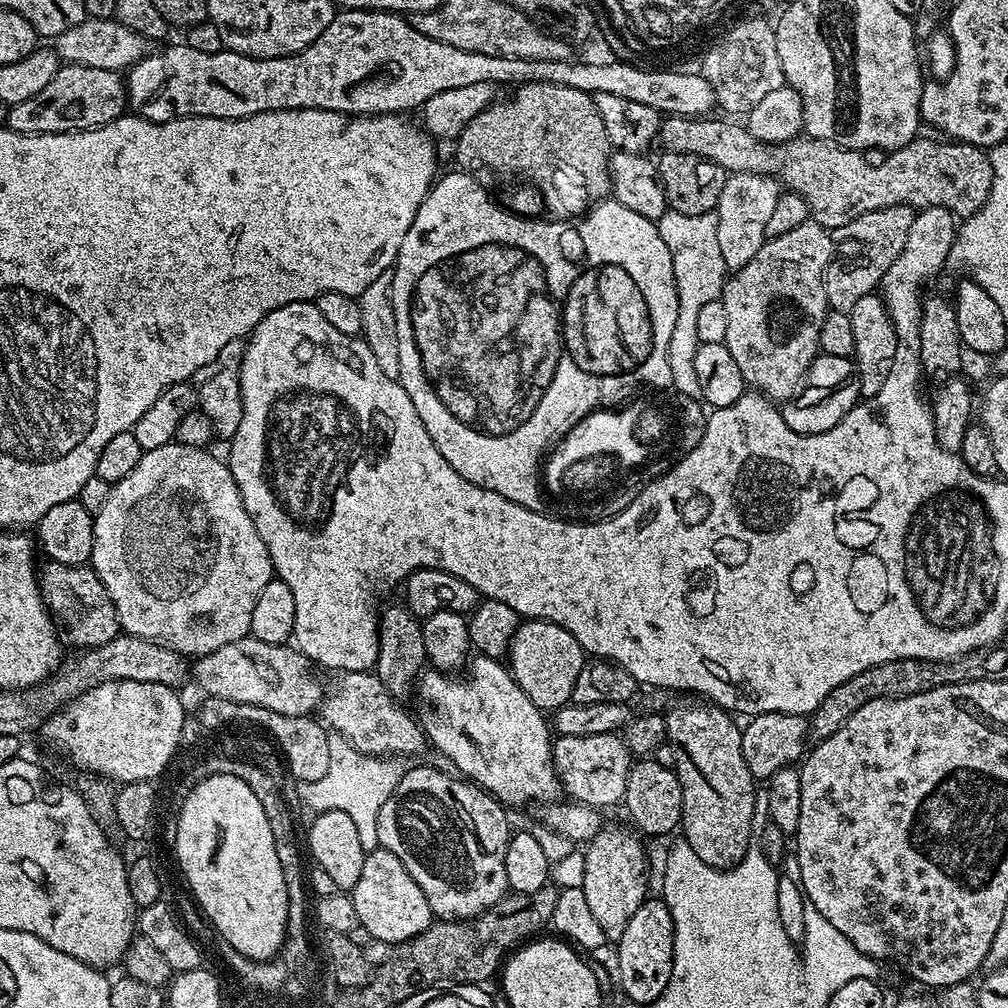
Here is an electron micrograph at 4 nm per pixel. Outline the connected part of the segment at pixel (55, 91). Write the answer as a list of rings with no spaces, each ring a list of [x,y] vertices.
[[[64,64],[50,78],[50,83],[38,90],[34,98],[11,105],[7,127],[22,136],[42,132],[71,132],[86,128],[101,128],[125,115],[129,107],[126,80],[119,72],[100,70],[94,66]]]

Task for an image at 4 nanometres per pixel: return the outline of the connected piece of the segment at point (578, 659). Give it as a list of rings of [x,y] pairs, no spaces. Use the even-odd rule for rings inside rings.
[[[529,619],[521,623],[513,636],[511,649],[506,657],[518,686],[524,691],[526,698],[530,698],[530,702],[534,702],[534,706],[541,710],[563,708],[571,701],[574,682],[578,682],[578,674],[582,674],[585,659],[584,647],[577,642],[574,634],[570,634],[562,626],[551,624],[549,620]]]

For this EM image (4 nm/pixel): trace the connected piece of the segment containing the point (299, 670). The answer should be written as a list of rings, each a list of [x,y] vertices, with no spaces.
[[[249,634],[199,657],[194,664],[194,680],[196,676],[196,684],[205,697],[217,696],[235,704],[262,706],[287,716],[307,716],[314,712],[315,706],[317,709],[322,696],[312,671],[308,657],[295,647],[262,642]]]

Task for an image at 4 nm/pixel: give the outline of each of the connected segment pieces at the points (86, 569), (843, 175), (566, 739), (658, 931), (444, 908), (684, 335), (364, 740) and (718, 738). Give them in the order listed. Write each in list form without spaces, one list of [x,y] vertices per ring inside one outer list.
[[[48,560],[39,565],[38,579],[42,585],[45,604],[58,617],[59,623],[68,627],[67,643],[69,640],[70,643],[77,644],[77,649],[87,650],[102,646],[121,635],[120,619],[114,602],[91,566],[59,564]]]
[[[665,115],[660,121],[660,133],[658,135],[658,144],[663,151],[673,152],[674,154],[694,154],[695,156],[701,156],[707,160],[713,160],[718,166],[722,166],[725,173],[737,173],[737,172],[753,172],[756,175],[762,176],[774,176],[780,181],[781,185],[787,191],[798,194],[806,202],[808,207],[808,214],[811,219],[815,220],[824,229],[835,230],[846,226],[850,222],[854,222],[854,218],[862,218],[862,214],[870,214],[874,210],[882,210],[883,208],[889,208],[895,204],[908,204],[914,210],[922,208],[945,208],[950,210],[953,216],[957,218],[967,218],[975,214],[978,209],[984,205],[986,198],[990,194],[990,186],[992,185],[992,157],[987,151],[973,144],[961,144],[959,142],[944,142],[948,144],[939,144],[936,140],[923,140],[923,138],[917,138],[912,140],[906,146],[901,148],[893,148],[887,153],[885,162],[882,166],[870,166],[866,162],[859,151],[845,150],[842,146],[837,144],[831,144],[825,140],[814,140],[811,138],[797,138],[795,140],[785,140],[783,144],[766,144],[763,140],[759,140],[758,137],[754,137],[748,131],[747,127],[744,127],[737,122],[731,122],[727,124],[724,120],[710,120],[712,118],[693,118],[691,116],[684,115]]]
[[[616,732],[589,736],[556,736],[552,745],[552,763],[560,778],[563,791],[578,804],[588,804],[605,810],[611,804],[619,805],[624,799],[626,778],[630,774],[634,757],[624,744],[623,735]]]
[[[645,899],[644,904],[638,906],[634,918],[630,918],[626,930],[622,930],[622,938],[615,945],[620,988],[640,1006],[654,1002],[662,994],[662,990],[666,990],[674,962],[674,922],[670,918],[670,910],[663,899],[652,899]]]
[[[409,767],[404,773],[402,782],[398,782],[394,794],[390,794],[390,798],[386,798],[386,806],[382,806],[382,810],[378,810],[378,845],[390,850],[390,854],[394,854],[394,858],[398,858],[398,862],[402,862],[402,866],[406,866],[410,878],[414,878],[414,882],[418,882],[422,894],[426,894],[426,902],[430,902],[433,913],[437,917],[445,920],[466,920],[479,916],[487,908],[492,908],[499,900],[503,900],[509,891],[506,878],[506,850],[508,849],[510,831],[508,832],[508,816],[504,813],[507,812],[505,805],[467,779],[452,776],[447,776],[446,773],[439,772],[436,768]]]
[[[669,210],[658,221],[662,242],[666,242],[666,250],[670,250],[678,294],[678,322],[674,322],[674,334],[670,334],[668,347],[672,388],[695,400],[702,397],[702,386],[694,371],[694,354],[698,354],[701,345],[696,330],[698,314],[706,302],[721,299],[726,283],[726,269],[722,262],[721,247],[718,246],[718,220],[715,211],[706,214],[678,214]]]
[[[371,671],[345,672],[339,677],[340,681],[332,688],[332,693],[325,695],[322,700],[324,716],[322,720],[335,735],[343,736],[349,744],[352,744],[360,752],[367,752],[369,756],[382,756],[385,758],[409,758],[415,752],[426,748],[426,737],[423,727],[418,723],[417,717],[412,716],[404,708],[399,708],[397,697],[392,696],[386,690],[386,686],[380,681],[380,677]]]
[[[696,702],[700,704],[680,704],[677,708],[669,707],[664,716],[664,730],[666,733],[667,743],[672,745],[674,750],[674,758],[676,759],[676,767],[674,769],[676,777],[680,780],[682,786],[682,836],[688,841],[689,846],[694,850],[694,854],[698,854],[698,858],[702,858],[702,862],[706,862],[706,866],[714,866],[715,868],[734,868],[739,864],[742,857],[750,851],[754,844],[754,825],[752,819],[756,813],[756,801],[758,793],[757,781],[750,774],[750,770],[746,766],[746,758],[742,758],[742,728],[738,723],[735,724],[733,717],[729,715],[725,709],[716,707],[711,702]]]

